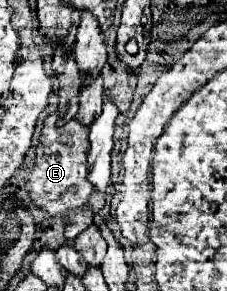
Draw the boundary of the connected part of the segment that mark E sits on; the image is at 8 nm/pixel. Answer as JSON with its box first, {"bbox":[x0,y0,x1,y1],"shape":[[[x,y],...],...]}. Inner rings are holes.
{"bbox":[26,112,92,240],"shape":[[[58,112],[50,114],[44,120],[42,136],[36,146],[36,160],[34,170],[28,176],[26,190],[36,206],[46,210],[50,216],[60,216],[66,222],[66,238],[74,240],[76,234],[80,234],[88,224],[92,224],[92,212],[80,210],[88,196],[92,194],[92,184],[88,182],[88,134],[90,126],[82,124],[80,120],[70,120],[64,126],[58,126]]]}

